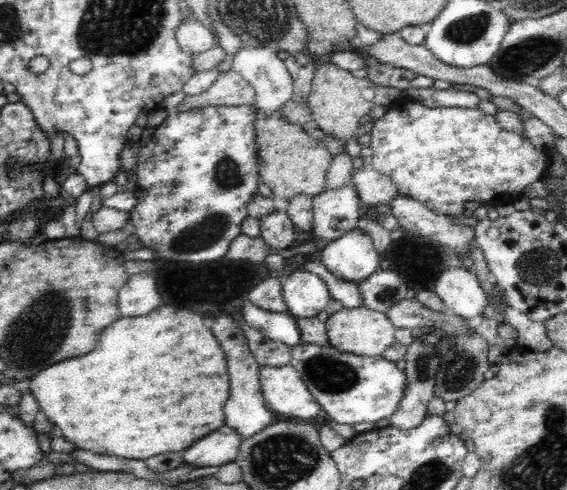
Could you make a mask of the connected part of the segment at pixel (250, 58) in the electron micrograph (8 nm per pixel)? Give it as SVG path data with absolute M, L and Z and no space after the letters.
M244 44L240 52L230 56L230 61L232 62L231 69L240 73L242 78L249 82L254 89L256 110L272 116L274 112L280 110L286 102L291 100L294 80L286 69L284 61L278 57L277 52L267 48L253 48Z

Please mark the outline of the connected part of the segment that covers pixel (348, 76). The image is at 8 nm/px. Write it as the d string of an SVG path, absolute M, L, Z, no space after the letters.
M320 58L316 60L307 104L320 130L347 142L360 125L360 119L368 115L373 107L389 107L400 98L402 98L400 89L378 86L372 81L368 81L366 77L352 75L348 69L340 68L332 61L328 62L325 58Z

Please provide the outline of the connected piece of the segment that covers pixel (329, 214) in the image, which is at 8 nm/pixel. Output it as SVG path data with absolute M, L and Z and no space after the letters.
M351 182L338 190L324 191L313 197L312 238L315 246L321 242L332 242L356 229L360 205Z

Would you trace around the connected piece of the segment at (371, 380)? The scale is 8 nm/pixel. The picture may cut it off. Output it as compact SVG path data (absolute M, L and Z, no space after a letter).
M300 343L291 349L291 364L299 372L316 402L338 424L378 422L391 417L400 407L408 380L404 370L396 367L396 361L380 356L360 356L342 352L332 345Z

